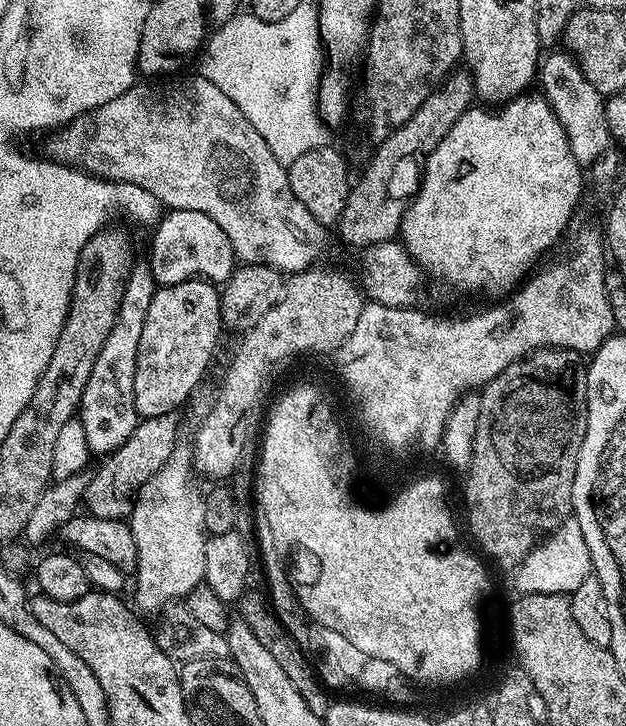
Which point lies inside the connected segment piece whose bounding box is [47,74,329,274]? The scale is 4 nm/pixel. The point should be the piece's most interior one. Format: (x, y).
(185, 142)

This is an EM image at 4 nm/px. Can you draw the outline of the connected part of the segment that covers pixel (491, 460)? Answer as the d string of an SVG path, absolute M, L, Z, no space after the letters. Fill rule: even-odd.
M539 348L537 352L506 366L498 378L484 385L479 397L474 458L464 480L468 528L473 538L484 547L486 555L504 564L515 565L573 515L574 474L588 425L586 364L581 353L571 352L568 348Z

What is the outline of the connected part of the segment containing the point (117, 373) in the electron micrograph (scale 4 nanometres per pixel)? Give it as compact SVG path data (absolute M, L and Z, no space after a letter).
M133 263L120 303L120 313L116 315L110 338L106 338L98 354L98 362L94 362L94 370L90 370L90 382L86 382L80 399L78 419L85 430L88 449L92 454L112 452L122 446L122 442L126 442L126 438L130 438L130 434L134 434L136 429L138 413L134 406L134 366L138 362L138 342L142 338L142 326L146 326L146 310L150 310L150 302L157 287L147 263Z

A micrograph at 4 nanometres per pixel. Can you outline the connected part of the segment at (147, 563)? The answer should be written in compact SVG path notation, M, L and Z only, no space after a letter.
M177 446L170 454L166 466L162 466L162 470L158 470L158 474L154 474L154 478L150 478L150 482L143 484L140 493L136 496L136 504L132 507L130 523L136 543L134 577L136 576L137 605L135 604L135 607L141 613L163 613L169 606L175 605L191 595L204 579L205 493L202 488L200 492L199 482L201 483L198 479L197 469L194 467L193 453L189 449L187 452L184 446Z

